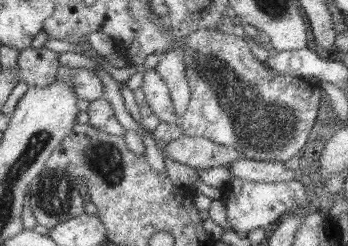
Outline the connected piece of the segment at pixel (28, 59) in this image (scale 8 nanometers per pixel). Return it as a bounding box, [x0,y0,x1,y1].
[17,46,59,87]

